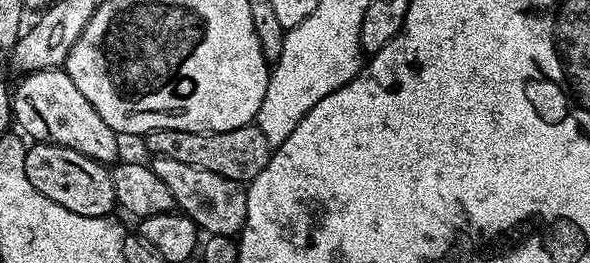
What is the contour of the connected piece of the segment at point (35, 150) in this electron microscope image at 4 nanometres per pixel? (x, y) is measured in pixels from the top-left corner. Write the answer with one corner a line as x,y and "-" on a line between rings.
36,142
28,148
24,165
26,178
30,178
34,190
46,194
50,202
74,210
74,214
106,216
113,211
111,208
117,207
111,171
98,161
86,158
86,154
78,154
78,150

